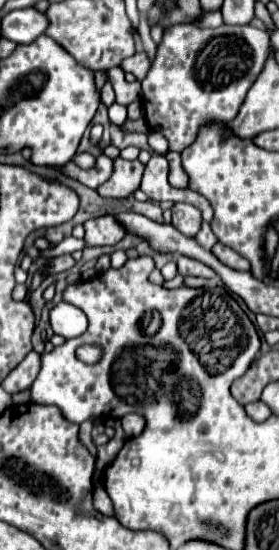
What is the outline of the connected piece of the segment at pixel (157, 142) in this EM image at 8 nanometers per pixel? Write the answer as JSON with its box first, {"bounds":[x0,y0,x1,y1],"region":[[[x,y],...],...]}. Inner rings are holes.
{"bounds":[149,131,169,155],"region":[[[149,131],[149,145],[159,155],[165,155],[169,151],[169,145],[167,145],[165,137],[161,133],[155,133],[155,131]]]}

